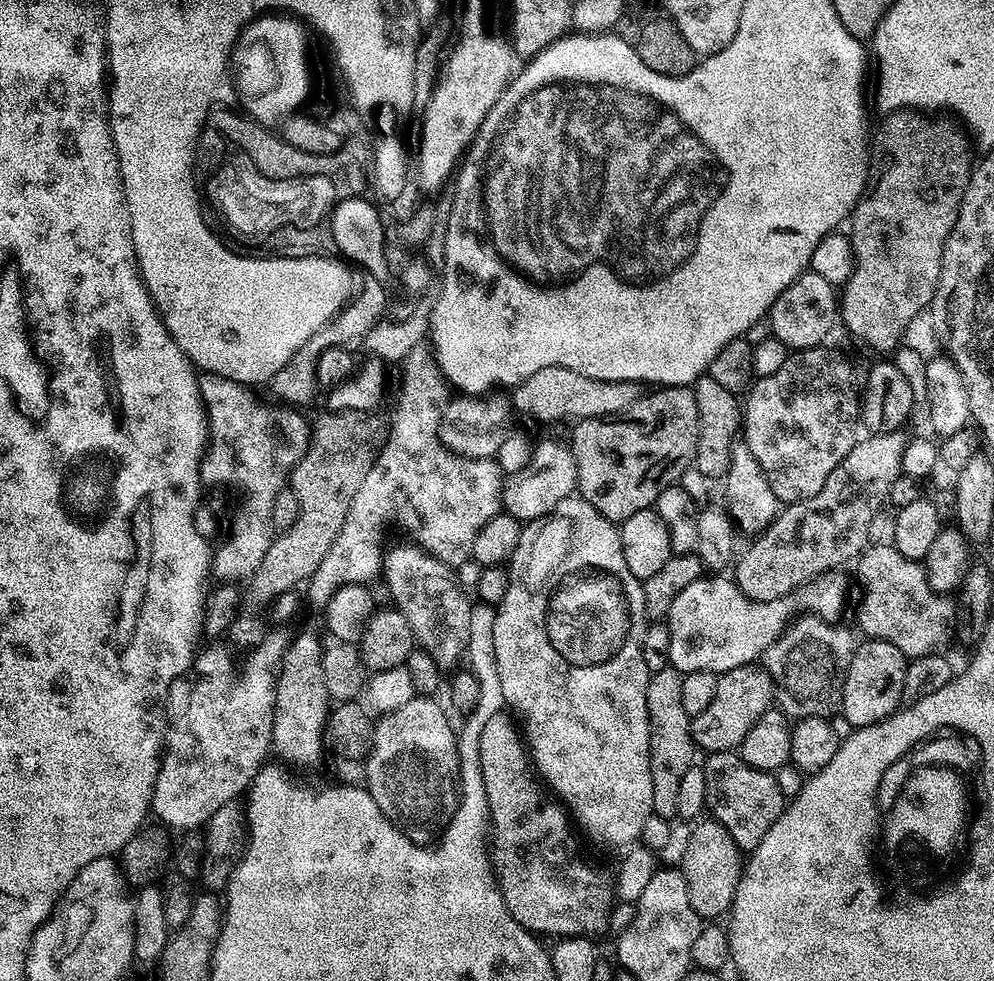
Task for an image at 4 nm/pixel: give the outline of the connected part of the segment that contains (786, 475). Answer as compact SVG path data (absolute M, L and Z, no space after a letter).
M828 346L793 351L776 373L759 377L747 389L747 394L748 404L746 400L742 408L742 438L758 458L781 505L814 498L814 494L826 486L826 478L830 478L834 466L850 454L858 439L856 424L858 428L862 420L862 396L858 384L852 381L852 368L847 358L831 352Z

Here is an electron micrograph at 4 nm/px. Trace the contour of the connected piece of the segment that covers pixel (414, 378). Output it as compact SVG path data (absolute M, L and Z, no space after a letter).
M420 343L410 350L409 354L402 361L404 367L404 385L400 388L400 401L396 404L396 417L392 420L392 432L387 433L386 439L379 449L376 460L372 464L370 474L366 474L366 482L362 482L362 487L359 488L358 494L354 494L354 502L350 502L350 514L346 514L346 522L342 524L342 530L338 534L338 538L334 542L334 546L330 546L330 550L326 554L326 558L322 562L322 566L318 566L318 570L313 574L310 581L312 587L312 596L317 600L320 606L327 604L328 599L336 593L336 590L343 584L363 584L365 582L372 582L372 579L379 577L382 572L382 547L380 548L380 526L384 520L391 515L398 523L404 524L412 530L411 536L415 543L419 544L421 548L427 550L432 556L437 556L444 564L451 564L453 566L466 562L472 559L472 551L474 550L474 538L478 538L478 530L482 530L482 526L486 526L486 522L490 522L490 518L494 518L502 508L502 493L504 491L504 481L506 479L505 473L500 473L500 468L496 465L495 459L491 460L471 460L465 456L458 456L444 447L440 441L438 434L438 426L440 425L440 412L444 409L444 405L450 399L450 385L444 379L444 375L440 373L440 367L436 364L436 357L427 343Z

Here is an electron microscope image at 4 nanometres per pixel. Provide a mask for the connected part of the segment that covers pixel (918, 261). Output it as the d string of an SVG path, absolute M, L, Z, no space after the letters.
M899 112L885 120L888 121L881 126L876 140L874 136L871 141L868 183L850 217L854 267L838 296L838 316L848 327L849 334L857 336L866 347L891 353L901 343L899 340L911 326L912 319L936 298L944 244L950 230L954 230L974 160L968 157L969 141L966 138L964 141L954 129L935 124L932 118L916 112Z

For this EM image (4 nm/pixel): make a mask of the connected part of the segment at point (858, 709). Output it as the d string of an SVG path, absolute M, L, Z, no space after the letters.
M865 639L857 647L846 674L846 686L840 703L842 717L846 723L852 724L848 726L853 729L874 726L897 712L904 700L908 662L909 657L904 656L898 646L890 646L890 642Z

